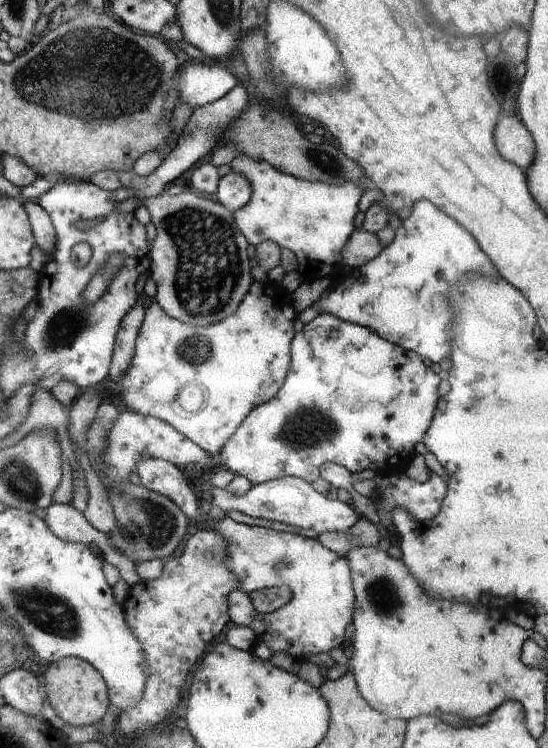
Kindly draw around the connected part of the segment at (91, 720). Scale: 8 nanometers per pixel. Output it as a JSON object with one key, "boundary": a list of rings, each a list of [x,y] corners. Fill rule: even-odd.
{"boundary":[[[66,657],[50,664],[42,686],[47,702],[64,722],[72,726],[100,723],[110,704],[104,678],[94,666],[80,658]]]}

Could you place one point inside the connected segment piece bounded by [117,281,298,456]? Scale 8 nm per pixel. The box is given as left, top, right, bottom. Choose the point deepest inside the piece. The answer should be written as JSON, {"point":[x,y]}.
{"point":[241,362]}

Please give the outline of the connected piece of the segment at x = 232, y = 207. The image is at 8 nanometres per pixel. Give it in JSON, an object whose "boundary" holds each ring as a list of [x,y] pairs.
{"boundary":[[[229,172],[219,180],[214,198],[230,212],[244,208],[252,196],[252,186],[242,174]]]}

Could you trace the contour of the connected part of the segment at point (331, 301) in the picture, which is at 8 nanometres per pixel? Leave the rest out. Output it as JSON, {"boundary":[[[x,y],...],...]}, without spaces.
{"boundary":[[[419,200],[414,204],[412,214],[403,220],[400,228],[395,231],[390,246],[383,248],[382,252],[370,262],[366,262],[360,268],[352,269],[348,276],[336,279],[334,288],[328,289],[326,294],[321,295],[314,303],[317,303],[324,314],[332,314],[340,320],[370,328],[372,332],[378,333],[378,336],[419,354],[423,359],[442,362],[444,358],[450,356],[452,350],[452,338],[448,328],[452,320],[452,308],[446,296],[448,290],[456,282],[460,282],[468,272],[476,272],[480,276],[490,276],[490,278],[499,276],[490,258],[478,248],[478,243],[468,230],[436,208],[429,200]]]}

